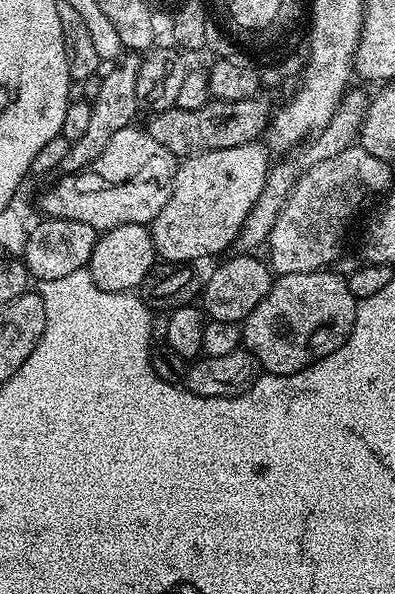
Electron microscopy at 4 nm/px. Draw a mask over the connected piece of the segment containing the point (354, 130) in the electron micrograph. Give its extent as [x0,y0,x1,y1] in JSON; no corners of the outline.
[233,90,368,253]

